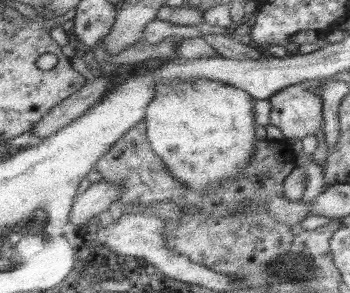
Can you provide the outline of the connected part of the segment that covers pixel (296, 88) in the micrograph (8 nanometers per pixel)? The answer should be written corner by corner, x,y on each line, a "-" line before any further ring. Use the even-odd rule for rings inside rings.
303,84
291,85
277,91
269,99
270,123
279,127
284,139
314,136
325,125
323,97
305,88

